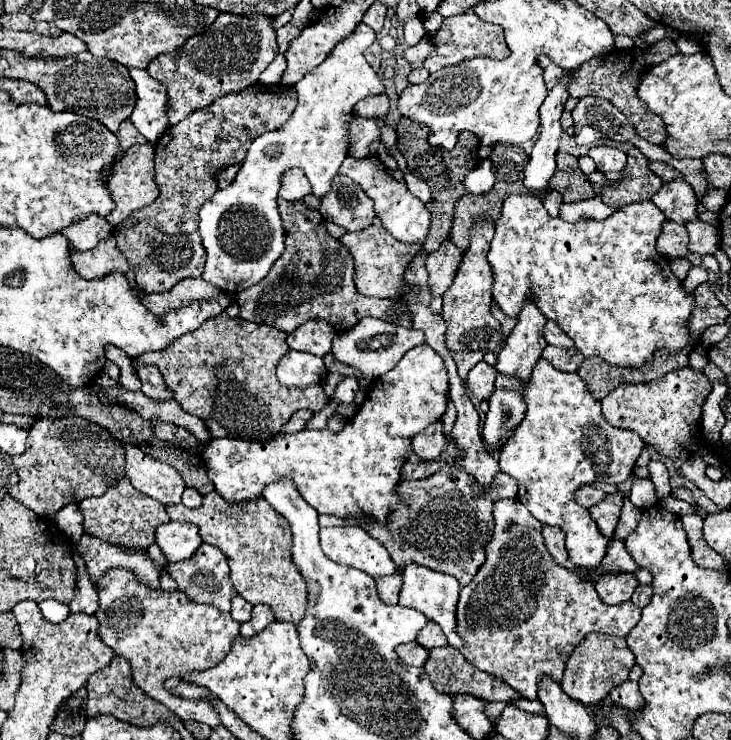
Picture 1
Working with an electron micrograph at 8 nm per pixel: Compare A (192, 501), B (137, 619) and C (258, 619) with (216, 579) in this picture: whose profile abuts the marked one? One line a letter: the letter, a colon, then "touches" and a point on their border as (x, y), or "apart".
A: apart
B: touches (201, 602)
C: apart

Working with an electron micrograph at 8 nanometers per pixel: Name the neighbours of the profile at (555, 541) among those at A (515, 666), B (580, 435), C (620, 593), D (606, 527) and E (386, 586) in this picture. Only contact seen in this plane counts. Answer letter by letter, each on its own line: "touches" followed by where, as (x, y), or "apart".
A: touches (547, 549)
B: touches (564, 539)
C: apart
D: apart
E: apart

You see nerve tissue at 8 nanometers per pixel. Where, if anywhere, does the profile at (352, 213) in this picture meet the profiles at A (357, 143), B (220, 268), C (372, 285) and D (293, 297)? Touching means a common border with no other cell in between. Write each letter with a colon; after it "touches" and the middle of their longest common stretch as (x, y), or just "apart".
A: apart
B: touches (330, 185)
C: touches (360, 229)
D: touches (321, 214)

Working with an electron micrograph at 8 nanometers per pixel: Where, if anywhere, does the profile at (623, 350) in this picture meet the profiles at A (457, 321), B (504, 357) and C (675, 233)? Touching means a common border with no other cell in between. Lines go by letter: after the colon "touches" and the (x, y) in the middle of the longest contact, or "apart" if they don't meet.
A: touches (489, 264)
B: touches (535, 303)
C: touches (658, 235)

